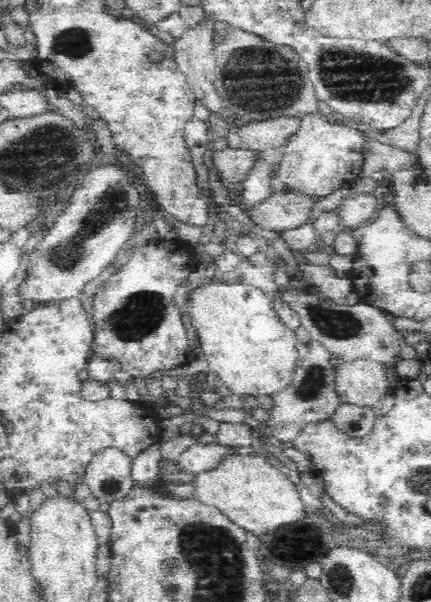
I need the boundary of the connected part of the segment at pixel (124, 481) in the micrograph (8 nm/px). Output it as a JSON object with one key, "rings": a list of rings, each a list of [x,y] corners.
{"rings":[[[106,446],[86,464],[82,481],[88,485],[92,496],[108,506],[126,497],[133,488],[132,461],[118,446]]]}

